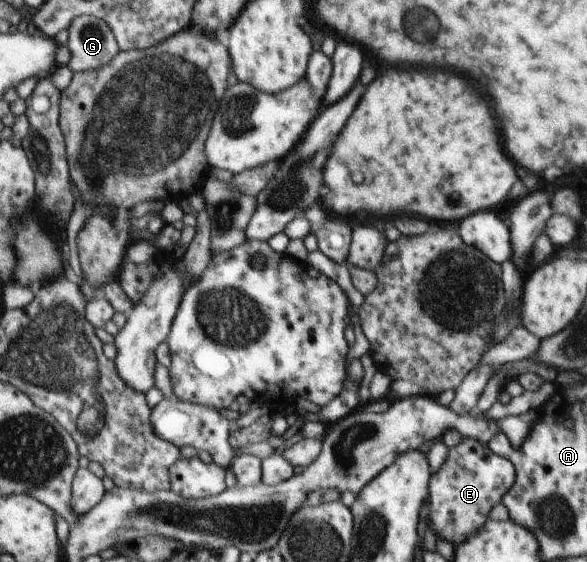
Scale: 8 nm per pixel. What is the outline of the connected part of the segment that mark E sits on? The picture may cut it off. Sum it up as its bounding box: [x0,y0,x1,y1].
[429,437,516,545]

